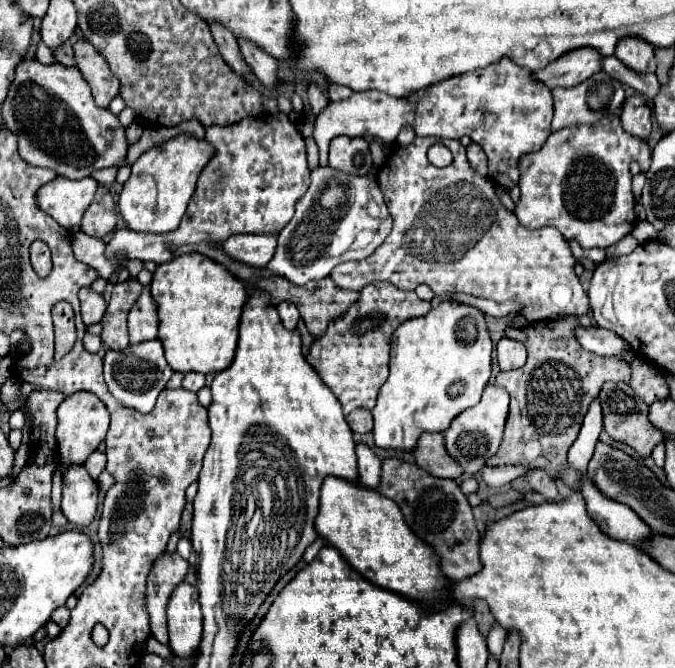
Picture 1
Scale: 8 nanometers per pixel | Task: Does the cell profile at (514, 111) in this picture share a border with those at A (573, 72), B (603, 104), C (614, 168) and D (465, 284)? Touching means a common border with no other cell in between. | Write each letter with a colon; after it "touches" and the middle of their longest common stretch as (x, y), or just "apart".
A: touches (540, 81)
B: touches (552, 111)
C: touches (529, 152)
D: touches (437, 136)

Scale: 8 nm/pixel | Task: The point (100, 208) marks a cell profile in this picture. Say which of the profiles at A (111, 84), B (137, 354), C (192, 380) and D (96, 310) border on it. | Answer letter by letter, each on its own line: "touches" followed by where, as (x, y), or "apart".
A: apart
B: apart
C: apart
D: apart

